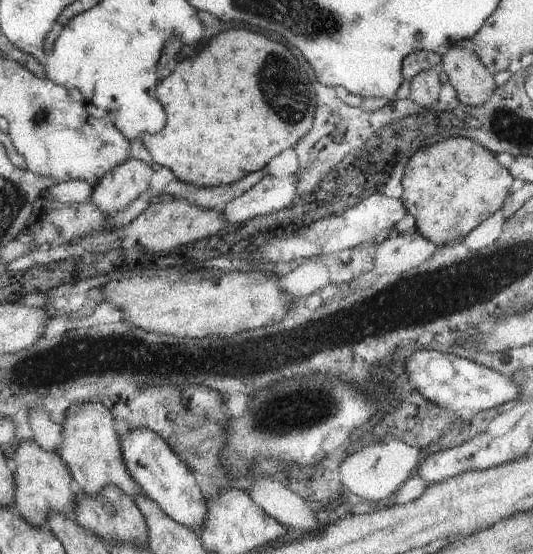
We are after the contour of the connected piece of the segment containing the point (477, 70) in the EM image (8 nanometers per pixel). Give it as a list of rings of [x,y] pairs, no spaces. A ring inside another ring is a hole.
[[[451,47],[442,56],[440,70],[445,71],[458,99],[467,106],[481,106],[498,87],[479,57],[466,48]]]

